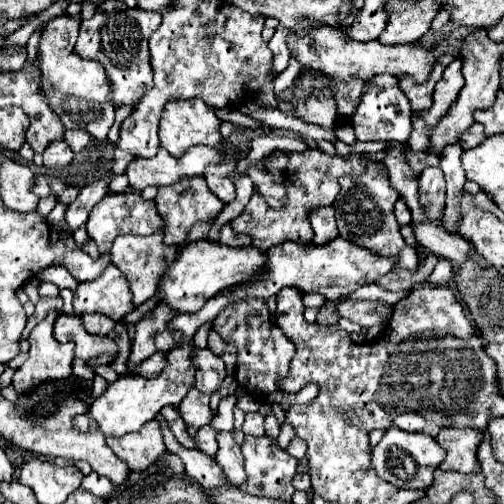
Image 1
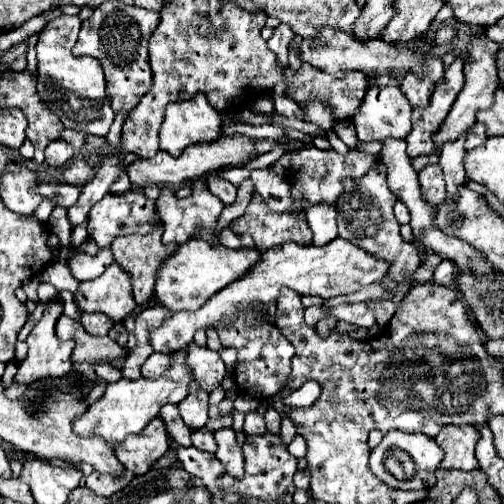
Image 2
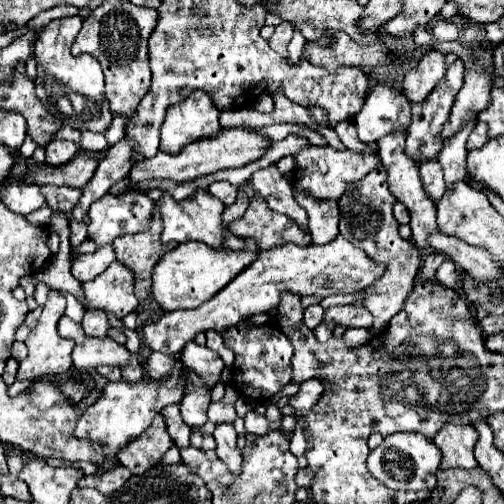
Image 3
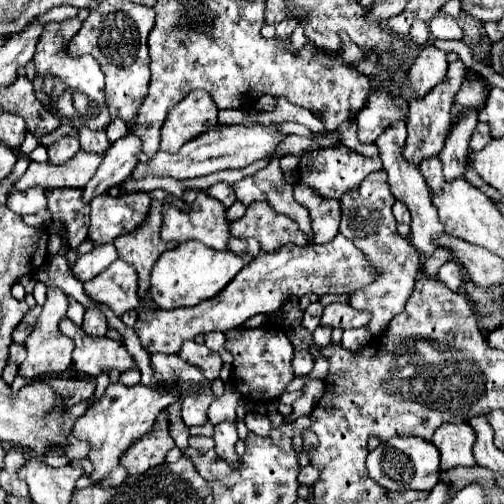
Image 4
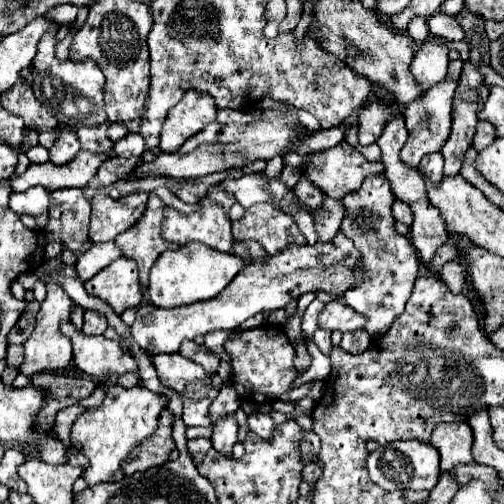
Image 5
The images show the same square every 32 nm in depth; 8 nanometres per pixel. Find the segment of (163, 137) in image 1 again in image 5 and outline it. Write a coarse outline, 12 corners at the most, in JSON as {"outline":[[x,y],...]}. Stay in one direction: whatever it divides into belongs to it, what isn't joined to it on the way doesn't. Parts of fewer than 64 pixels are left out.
{"outline":[[186,92],[170,108],[160,150],[174,152],[216,118],[212,96]]}

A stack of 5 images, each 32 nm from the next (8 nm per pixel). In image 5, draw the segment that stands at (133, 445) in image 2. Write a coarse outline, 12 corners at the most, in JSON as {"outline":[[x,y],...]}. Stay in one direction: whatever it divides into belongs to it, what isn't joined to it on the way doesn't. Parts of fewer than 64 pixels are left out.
{"outline":[[160,414],[160,428],[144,440],[136,460],[122,464],[124,474],[168,462],[174,414]]}

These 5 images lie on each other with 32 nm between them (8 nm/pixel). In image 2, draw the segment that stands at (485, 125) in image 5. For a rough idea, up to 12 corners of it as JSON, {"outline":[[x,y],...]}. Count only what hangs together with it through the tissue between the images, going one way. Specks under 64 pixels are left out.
{"outline":[[476,122],[466,140],[466,148],[478,148],[486,142],[486,126]]}

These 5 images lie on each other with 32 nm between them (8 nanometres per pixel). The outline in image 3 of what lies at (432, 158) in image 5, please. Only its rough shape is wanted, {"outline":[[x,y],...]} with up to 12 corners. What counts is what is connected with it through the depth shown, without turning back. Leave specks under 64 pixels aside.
{"outline":[[424,160],[420,176],[432,200],[446,192],[438,160]]}

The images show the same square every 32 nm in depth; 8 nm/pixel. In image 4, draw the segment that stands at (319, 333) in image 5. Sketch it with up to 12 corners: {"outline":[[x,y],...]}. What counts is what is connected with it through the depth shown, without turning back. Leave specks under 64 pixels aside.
{"outline":[[316,328],[314,342],[320,348],[330,344],[330,328]]}

